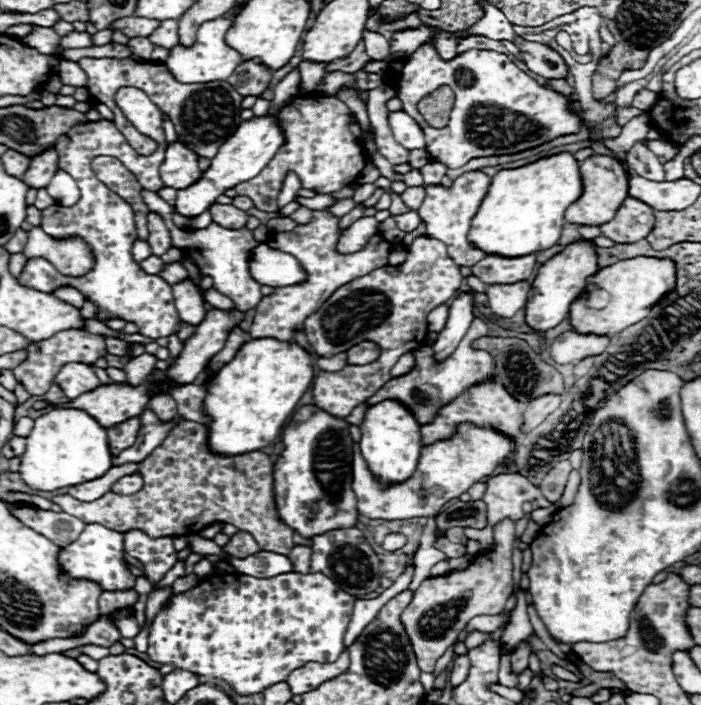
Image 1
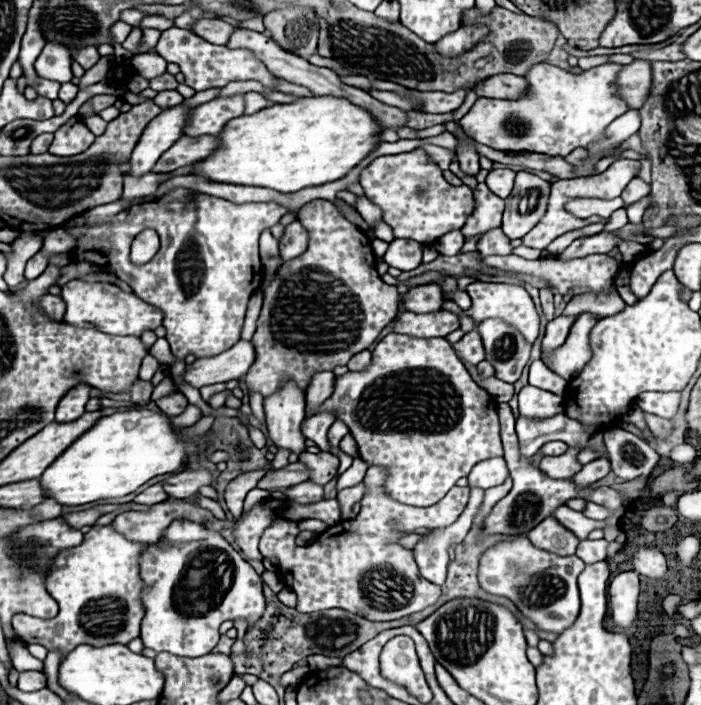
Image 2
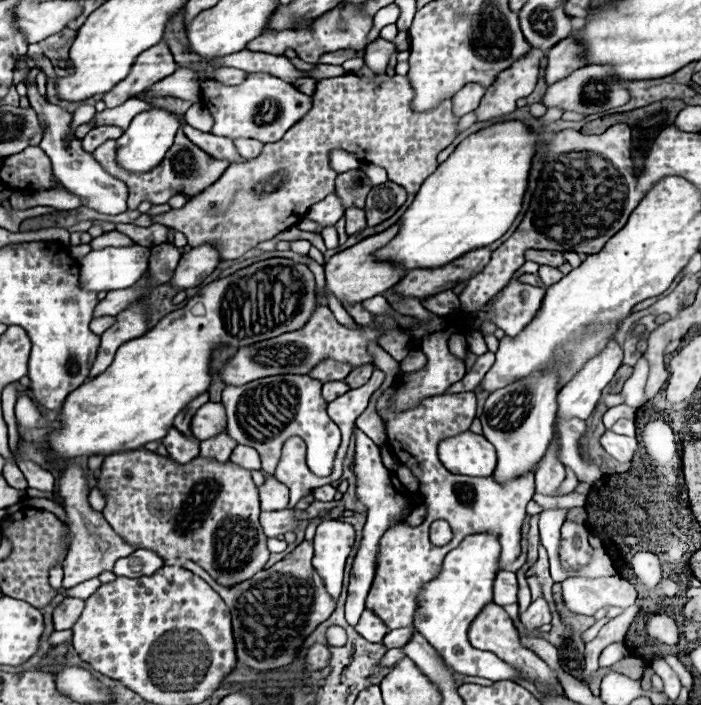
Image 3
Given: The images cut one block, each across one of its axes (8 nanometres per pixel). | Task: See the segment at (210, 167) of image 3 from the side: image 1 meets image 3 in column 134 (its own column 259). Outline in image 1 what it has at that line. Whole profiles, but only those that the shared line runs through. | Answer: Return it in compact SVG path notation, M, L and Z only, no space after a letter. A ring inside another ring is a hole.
M298 96L279 112L280 127L286 136L286 142L274 160L264 168L262 176L256 176L244 184L236 186L240 196L254 200L258 210L276 212L276 198L282 190L284 178L288 172L296 172L302 182L302 188L316 194L328 194L340 190L342 186L352 184L366 166L364 148L348 130L348 106L332 96Z

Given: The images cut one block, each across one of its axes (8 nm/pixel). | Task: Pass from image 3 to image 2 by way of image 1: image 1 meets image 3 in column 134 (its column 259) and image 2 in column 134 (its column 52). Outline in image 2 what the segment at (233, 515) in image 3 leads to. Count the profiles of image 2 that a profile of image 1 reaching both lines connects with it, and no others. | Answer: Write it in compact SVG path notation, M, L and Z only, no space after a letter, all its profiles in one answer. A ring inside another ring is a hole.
M154 484L154 486L150 486L150 488L146 488L142 494L138 494L136 498L134 498L134 502L136 504L158 504L158 502L164 502L166 500L166 492L164 492L164 488L160 488L160 484Z

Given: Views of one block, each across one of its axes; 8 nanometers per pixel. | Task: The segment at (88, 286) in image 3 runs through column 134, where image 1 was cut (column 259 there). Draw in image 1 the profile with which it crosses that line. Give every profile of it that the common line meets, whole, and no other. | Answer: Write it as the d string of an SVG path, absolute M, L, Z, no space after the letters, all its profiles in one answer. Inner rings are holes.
M258 244L252 250L248 264L250 264L252 278L272 288L304 282L304 270L298 264L298 260L294 260L294 256L290 254L272 250L266 244Z

